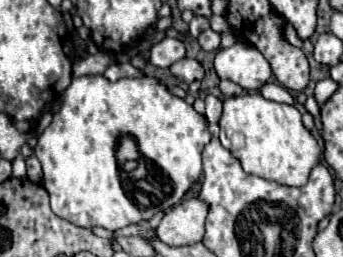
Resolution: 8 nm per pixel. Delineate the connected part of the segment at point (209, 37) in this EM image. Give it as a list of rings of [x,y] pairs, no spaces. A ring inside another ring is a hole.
[[[209,28],[209,30],[203,30],[203,32],[199,34],[199,38],[197,38],[199,46],[201,46],[205,52],[217,50],[217,48],[219,48],[219,40],[221,40],[221,36],[219,36],[217,32],[213,32],[211,28]]]

